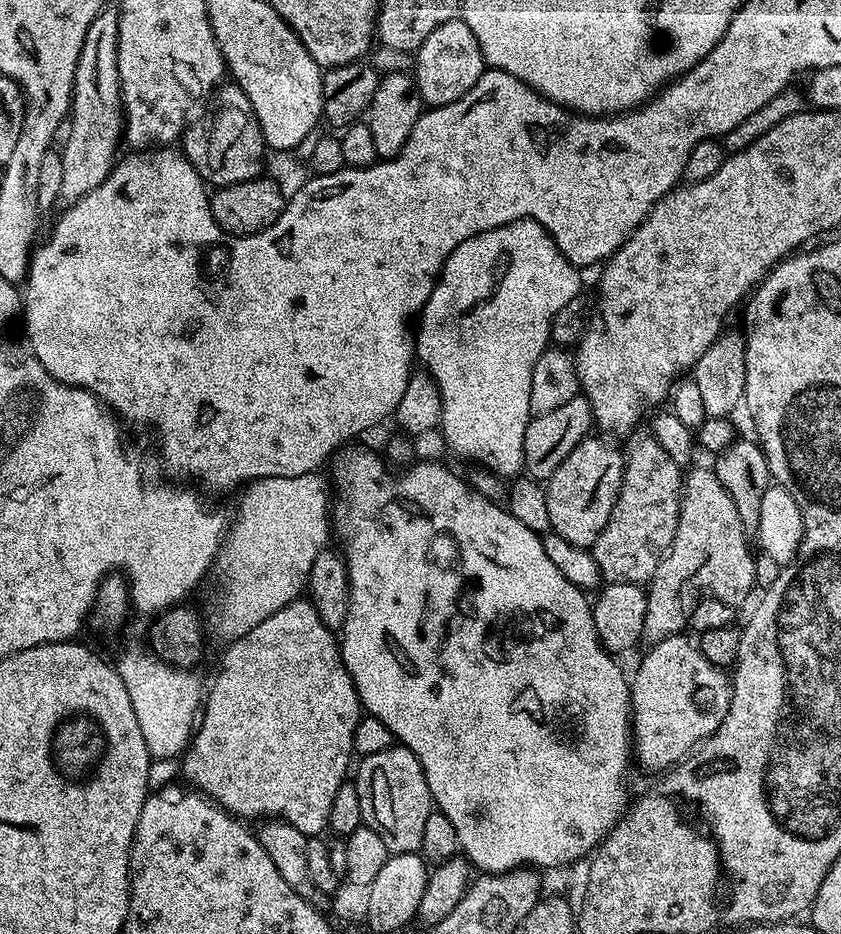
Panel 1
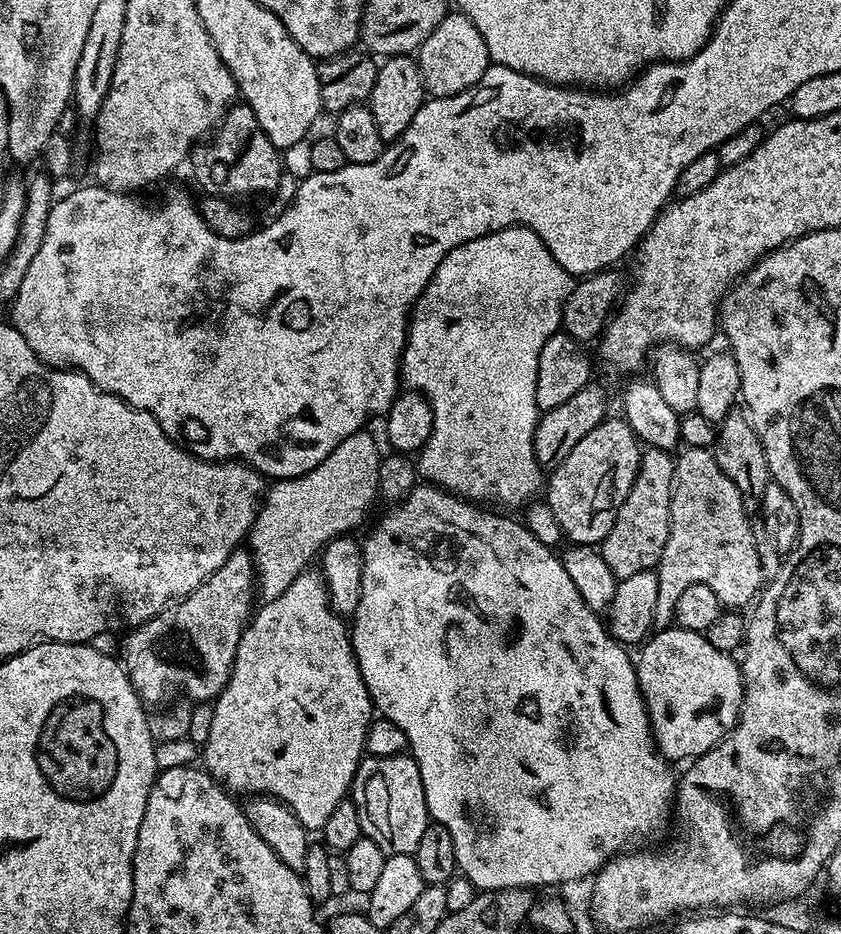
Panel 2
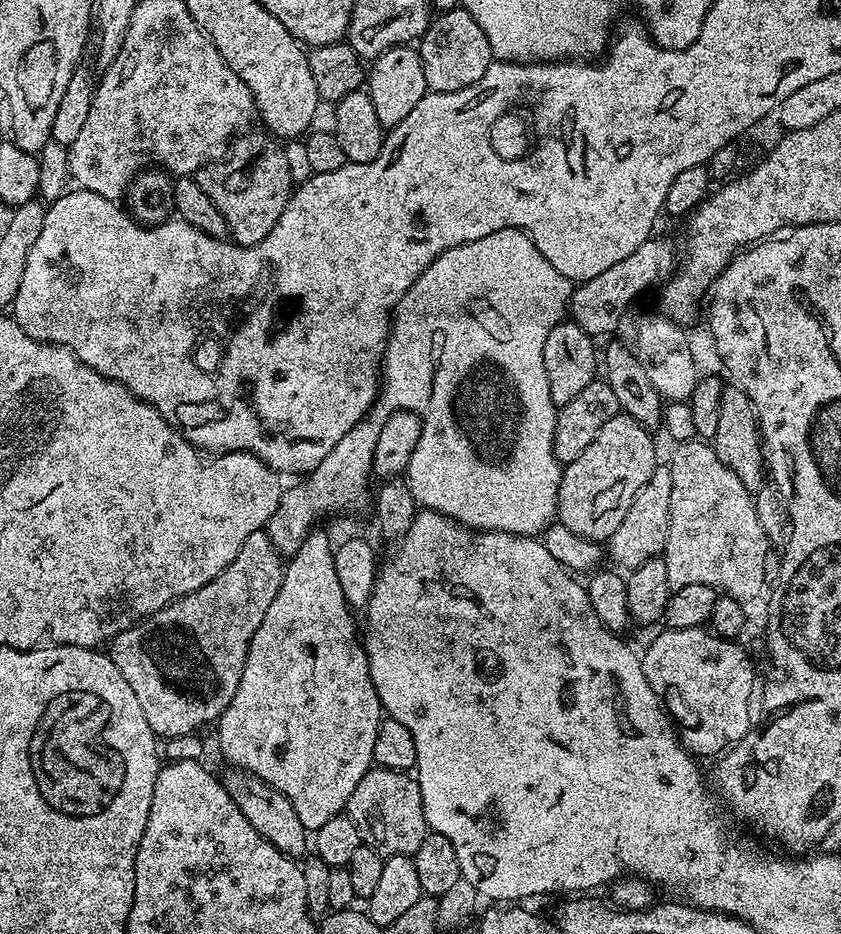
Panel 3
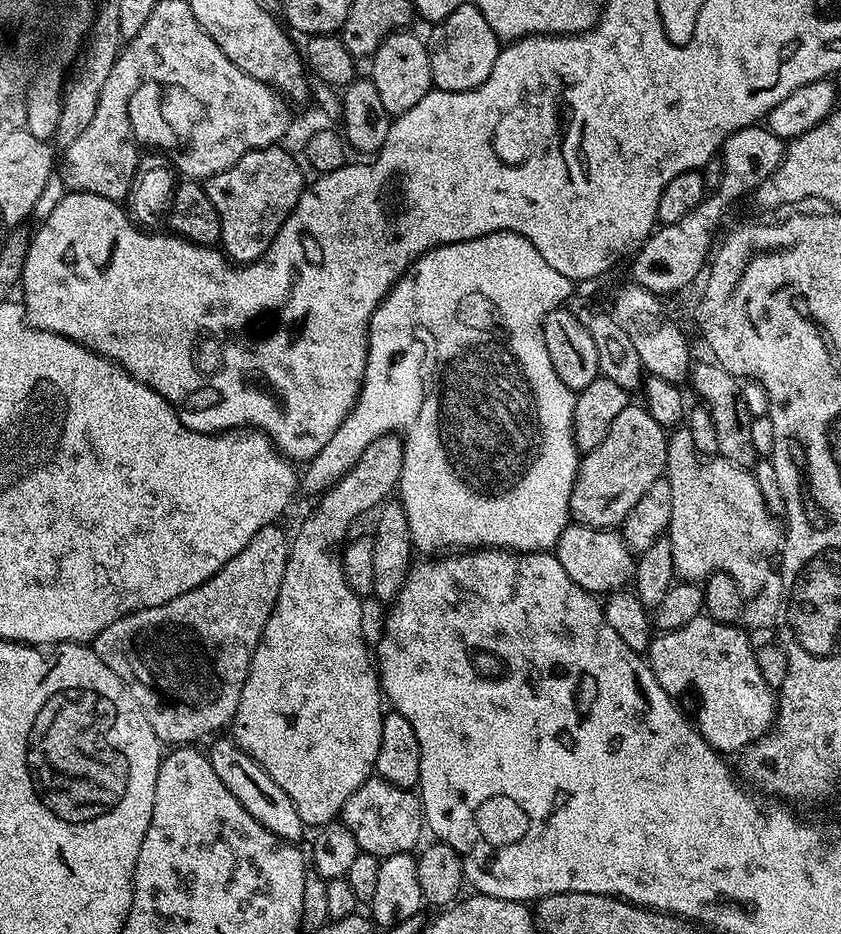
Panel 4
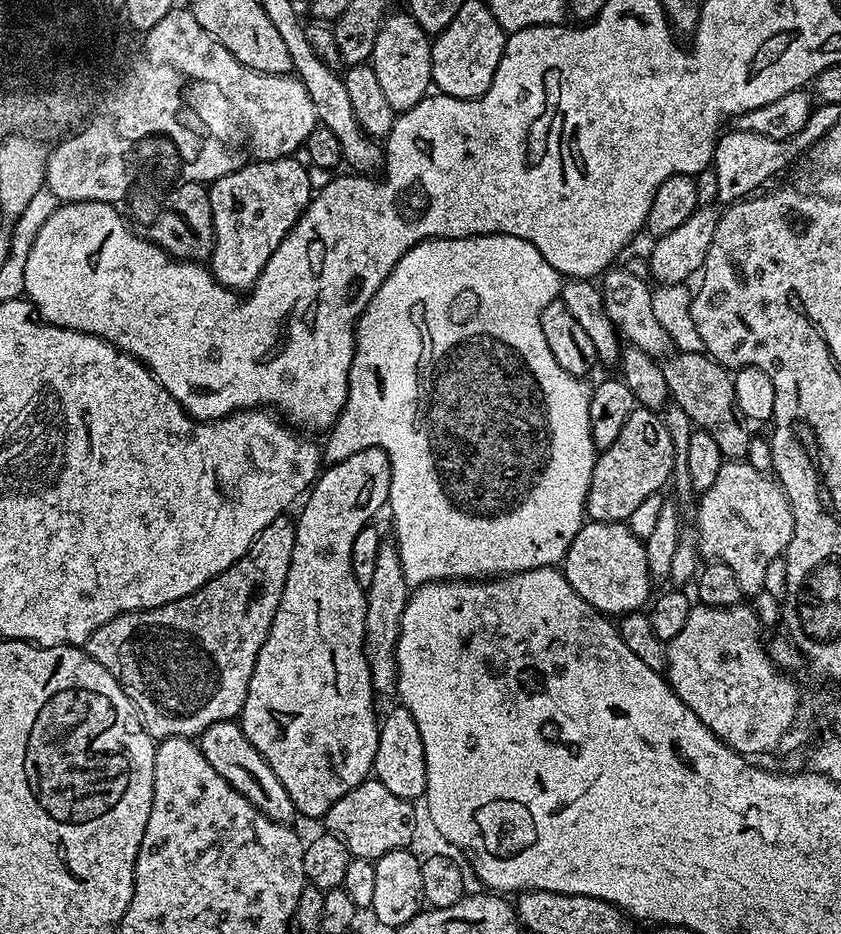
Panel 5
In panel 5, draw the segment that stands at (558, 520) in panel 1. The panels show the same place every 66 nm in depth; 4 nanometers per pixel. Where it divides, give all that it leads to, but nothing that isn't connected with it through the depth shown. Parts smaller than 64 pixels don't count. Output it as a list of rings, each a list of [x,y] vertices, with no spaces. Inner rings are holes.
[[[637,406],[630,418],[626,418],[626,424],[614,443],[597,455],[590,478],[587,519],[600,520],[604,524],[628,521],[640,503],[661,491],[660,487],[671,478],[675,464],[678,464],[678,457],[674,442],[661,413]]]

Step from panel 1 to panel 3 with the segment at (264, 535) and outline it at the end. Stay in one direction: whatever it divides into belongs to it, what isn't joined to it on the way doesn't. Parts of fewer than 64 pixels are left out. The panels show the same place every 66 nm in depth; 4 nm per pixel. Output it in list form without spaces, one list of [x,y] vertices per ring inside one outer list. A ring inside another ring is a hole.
[[[365,418],[360,421],[360,423],[354,426],[354,430],[350,430],[347,434],[338,441],[338,446],[334,446],[334,450],[330,450],[330,454],[326,454],[326,458],[322,458],[322,462],[318,462],[318,466],[315,468],[314,471],[307,473],[303,478],[297,479],[295,481],[296,484],[293,488],[285,487],[280,494],[280,505],[274,510],[274,514],[269,518],[266,531],[268,533],[268,537],[270,538],[270,542],[274,547],[276,547],[277,552],[280,553],[281,557],[284,558],[292,558],[296,556],[299,552],[301,546],[303,545],[304,540],[308,537],[308,533],[313,531],[317,527],[316,520],[320,520],[323,518],[327,512],[348,512],[351,510],[352,507],[355,506],[356,503],[360,500],[360,492],[364,492],[368,488],[368,476],[371,477],[373,475],[372,470],[372,455],[374,454],[374,450],[376,449],[376,439],[380,436],[380,424],[374,422],[371,424],[371,419]]]

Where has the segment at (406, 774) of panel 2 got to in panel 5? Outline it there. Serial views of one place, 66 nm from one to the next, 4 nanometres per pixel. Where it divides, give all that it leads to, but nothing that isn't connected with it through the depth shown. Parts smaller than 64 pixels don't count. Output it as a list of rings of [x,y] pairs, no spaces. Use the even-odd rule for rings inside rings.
[[[369,778],[361,782],[353,792],[347,792],[322,817],[322,824],[333,836],[344,843],[352,857],[358,860],[377,861],[388,852],[411,845],[416,832],[416,812],[409,801],[390,794],[382,782]]]

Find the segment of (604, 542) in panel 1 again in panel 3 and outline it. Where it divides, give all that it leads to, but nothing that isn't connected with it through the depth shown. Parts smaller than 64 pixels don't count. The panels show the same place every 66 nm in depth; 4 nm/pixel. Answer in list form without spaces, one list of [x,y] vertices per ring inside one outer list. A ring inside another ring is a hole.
[[[658,466],[650,474],[650,478],[632,496],[630,506],[626,510],[626,518],[618,525],[618,530],[606,542],[606,552],[612,555],[617,569],[635,570],[646,562],[657,559],[666,546],[666,538],[670,530],[670,486],[672,470],[668,466]]]

